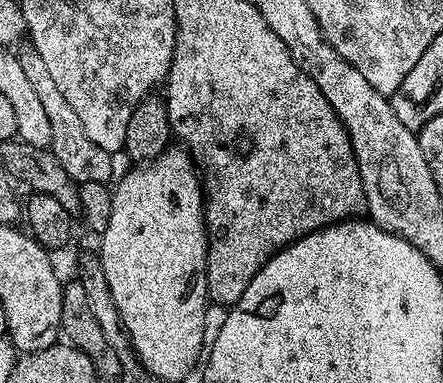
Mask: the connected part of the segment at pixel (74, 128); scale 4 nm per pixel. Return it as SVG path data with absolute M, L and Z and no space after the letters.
M26 48L25 51L20 51L19 57L23 64L23 72L27 75L27 81L39 95L41 106L51 124L51 140L53 141L51 149L63 166L64 171L78 184L83 182L108 183L109 177L113 174L114 155L108 154L103 148L99 148L99 144L94 144L91 136L87 136L83 124L79 121L79 116L75 116L75 112L71 108L71 104L67 104L63 92L59 92L54 78L51 77L51 72L47 72L47 64L43 64L43 60L37 54L37 51Z

